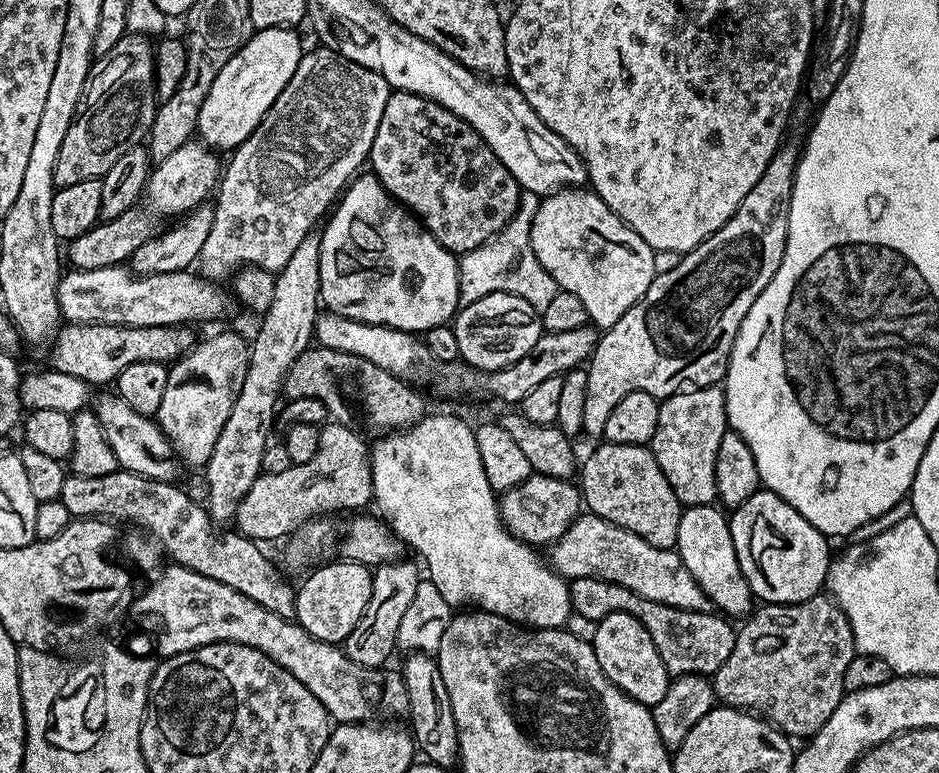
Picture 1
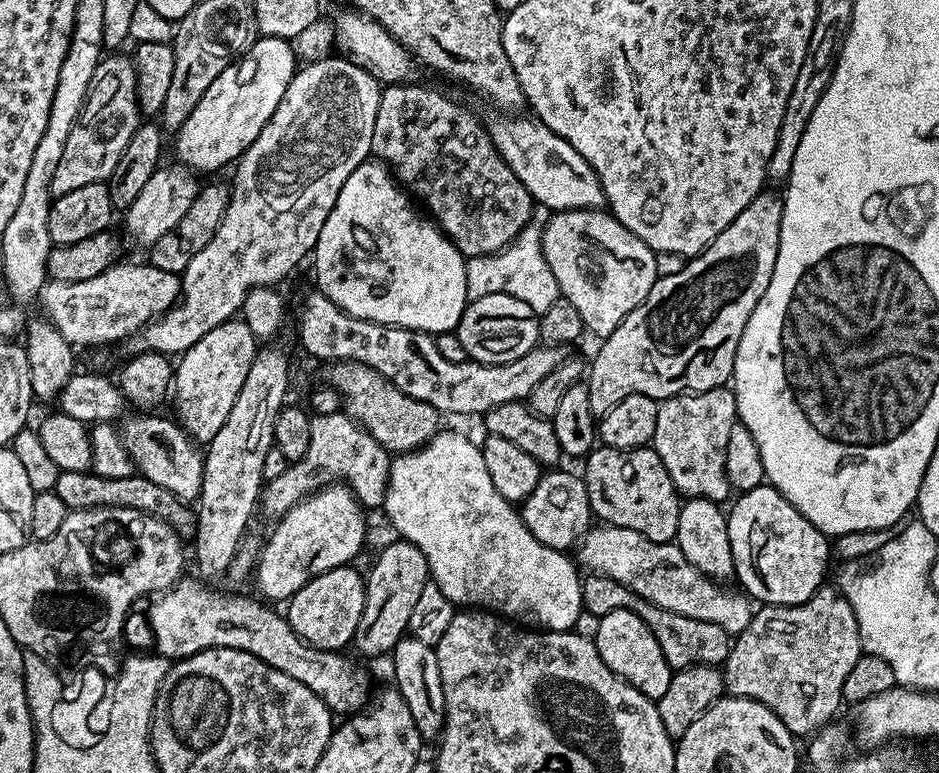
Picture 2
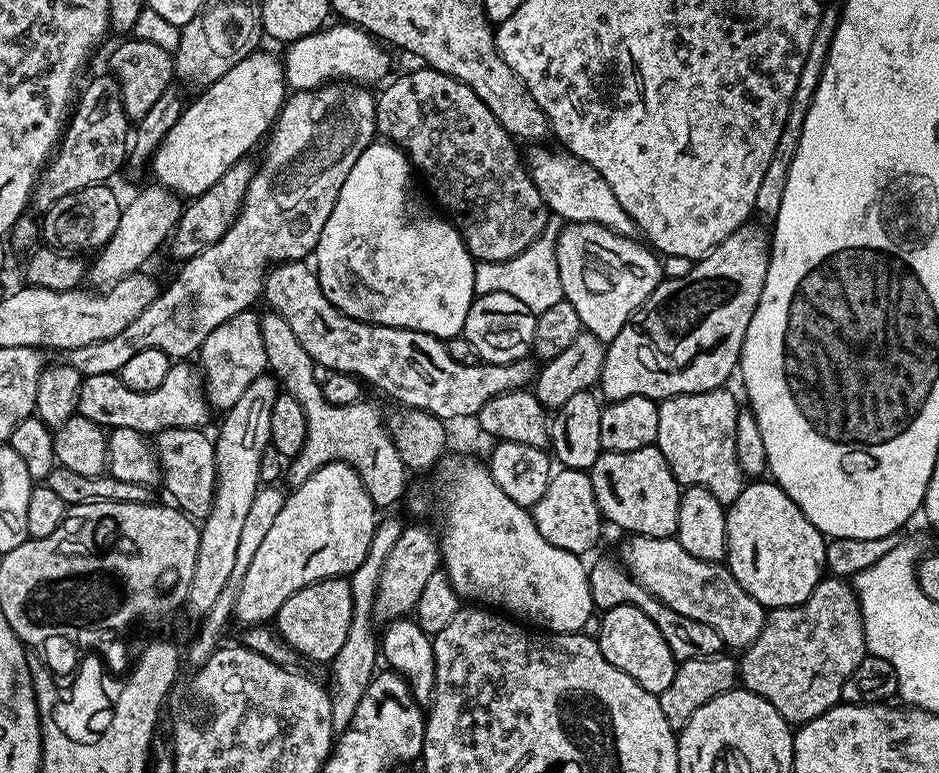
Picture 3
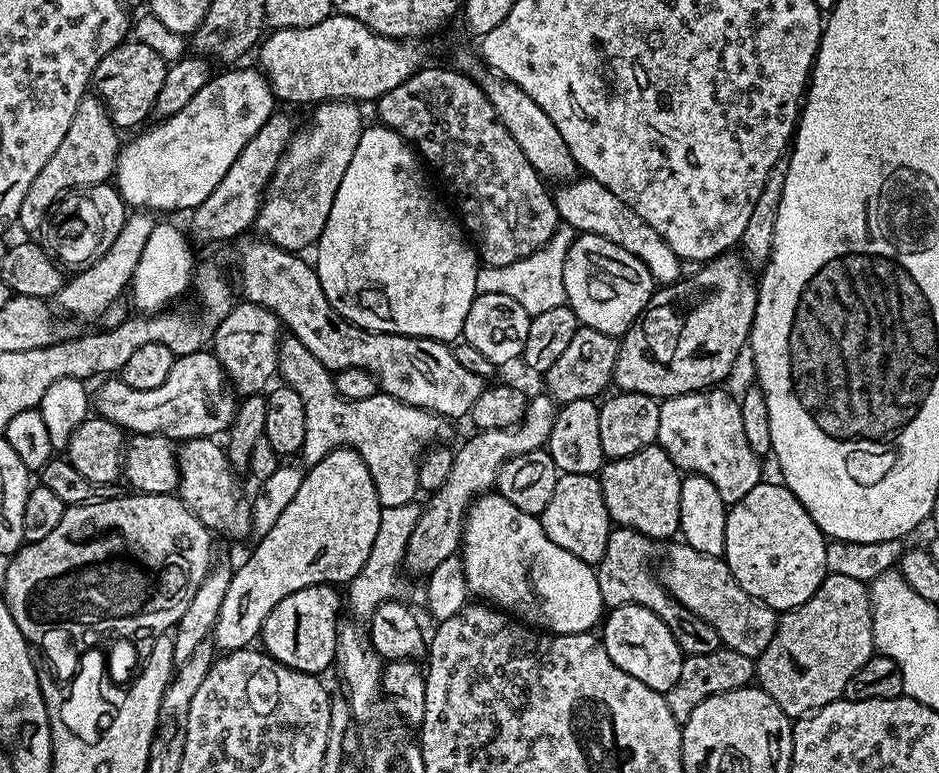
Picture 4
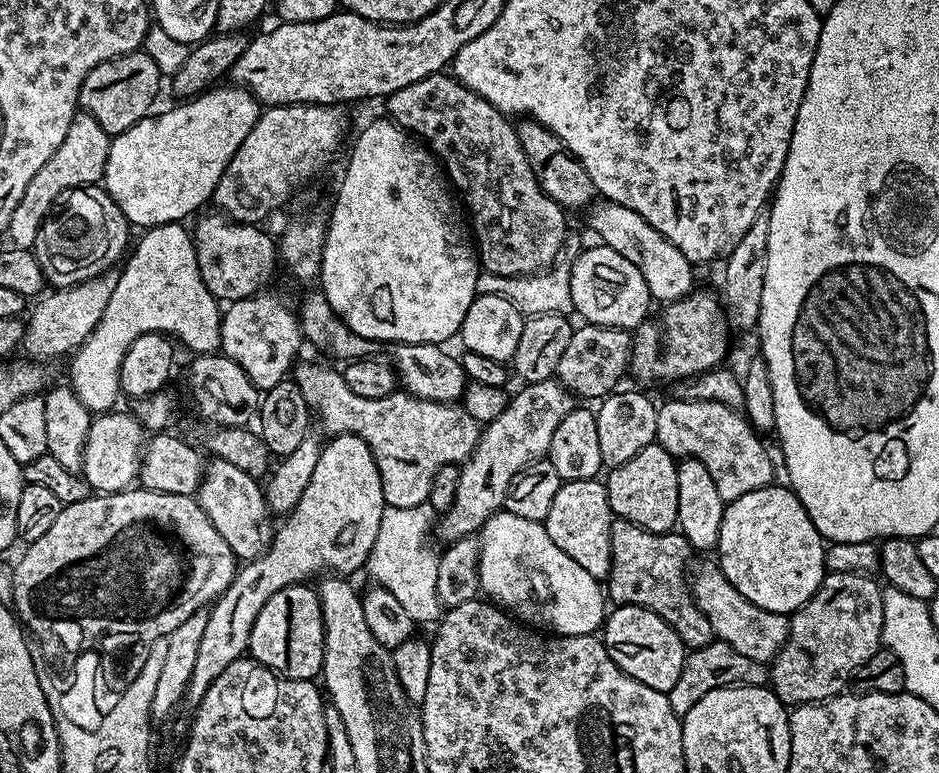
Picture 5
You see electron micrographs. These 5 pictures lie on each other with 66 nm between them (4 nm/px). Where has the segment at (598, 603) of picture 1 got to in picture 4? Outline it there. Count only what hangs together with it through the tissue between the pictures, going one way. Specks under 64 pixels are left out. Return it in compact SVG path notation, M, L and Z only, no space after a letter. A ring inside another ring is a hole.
M613 527L608 533L606 554L595 565L598 588L601 591L601 602L605 609L621 608L627 604L637 604L650 610L662 622L666 622L666 630L674 634L674 642L678 642L685 656L694 654L710 654L722 647L714 626L702 622L698 614L690 614L676 599L667 592L663 584L648 581L648 567L652 564L652 555L657 545L648 536L635 532L632 528Z

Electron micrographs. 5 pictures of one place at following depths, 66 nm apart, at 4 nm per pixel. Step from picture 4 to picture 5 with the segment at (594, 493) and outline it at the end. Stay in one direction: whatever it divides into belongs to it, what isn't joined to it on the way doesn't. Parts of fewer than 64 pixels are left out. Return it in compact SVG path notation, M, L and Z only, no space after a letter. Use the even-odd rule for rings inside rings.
M593 478L563 481L558 494L554 494L550 514L542 523L550 538L554 538L554 546L558 546L558 550L566 550L566 554L570 554L570 558L574 558L582 570L587 570L594 579L604 582L612 570L610 530L613 519L607 487L599 479Z

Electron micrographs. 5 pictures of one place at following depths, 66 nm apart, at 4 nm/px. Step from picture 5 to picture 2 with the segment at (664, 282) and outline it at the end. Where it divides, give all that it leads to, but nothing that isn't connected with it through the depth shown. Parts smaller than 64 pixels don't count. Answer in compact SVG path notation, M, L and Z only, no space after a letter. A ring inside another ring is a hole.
M496 114L486 127L498 154L514 170L518 182L526 186L533 201L552 212L567 212L573 208L601 209L606 202L601 180L590 162L545 124L525 114Z

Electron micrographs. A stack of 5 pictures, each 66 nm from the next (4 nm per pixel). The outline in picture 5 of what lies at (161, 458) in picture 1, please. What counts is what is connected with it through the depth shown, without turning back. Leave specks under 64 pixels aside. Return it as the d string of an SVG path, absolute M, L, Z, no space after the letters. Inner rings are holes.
M213 459L204 473L198 499L206 518L214 522L214 530L226 538L226 546L236 555L237 561L256 560L267 550L274 535L273 517L270 515L265 489L261 481L245 470L240 470L231 462ZM272 519L272 520L271 520Z

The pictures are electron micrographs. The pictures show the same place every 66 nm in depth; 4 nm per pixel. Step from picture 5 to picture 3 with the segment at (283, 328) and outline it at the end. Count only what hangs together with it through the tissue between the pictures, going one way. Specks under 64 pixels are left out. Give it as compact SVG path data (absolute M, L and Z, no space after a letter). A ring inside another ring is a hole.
M249 310L234 314L222 326L210 330L206 342L202 342L198 353L199 371L204 382L204 395L213 409L227 410L246 394L246 386L254 382L254 378L265 375L268 368L266 346L262 346L262 326L260 316Z

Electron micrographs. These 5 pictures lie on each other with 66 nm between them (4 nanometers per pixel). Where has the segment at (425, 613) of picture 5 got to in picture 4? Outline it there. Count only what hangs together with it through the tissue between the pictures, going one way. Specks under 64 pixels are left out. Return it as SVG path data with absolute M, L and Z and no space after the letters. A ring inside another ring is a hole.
M412 501L406 506L392 506L381 509L377 537L371 546L370 555L363 564L362 570L348 582L346 591L346 606L348 606L357 621L367 622L373 616L374 610L382 601L401 599L406 594L406 584L398 574L403 565L405 548L409 536L417 525L422 508L419 503Z

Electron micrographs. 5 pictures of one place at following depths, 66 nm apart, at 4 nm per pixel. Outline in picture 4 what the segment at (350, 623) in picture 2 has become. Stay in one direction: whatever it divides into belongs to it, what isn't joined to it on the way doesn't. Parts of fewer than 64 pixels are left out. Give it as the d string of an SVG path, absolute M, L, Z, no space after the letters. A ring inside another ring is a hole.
M315 584L294 590L294 594L286 594L286 598L274 606L260 631L259 639L264 640L263 651L278 663L299 672L319 674L331 669L342 623L342 596L336 592L339 591L333 585Z

